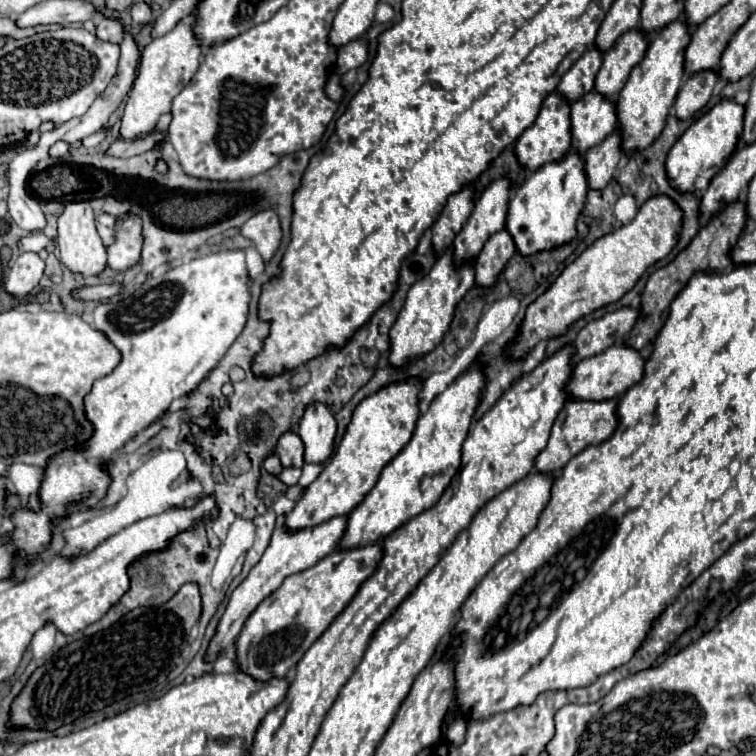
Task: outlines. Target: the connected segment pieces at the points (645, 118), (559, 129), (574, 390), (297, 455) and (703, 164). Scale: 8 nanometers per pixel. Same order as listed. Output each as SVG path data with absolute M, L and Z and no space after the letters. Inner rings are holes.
M685 18L671 22L651 38L645 58L631 70L631 76L617 98L619 130L623 134L623 148L641 150L647 148L663 130L671 106L675 104L683 74L685 74L685 50L691 42L689 24Z
M555 90L555 92L547 94L547 98L543 100L541 112L539 112L537 120L533 122L533 126L529 126L519 136L519 140L515 144L515 154L523 166L527 166L529 170L537 170L539 166L543 166L547 162L555 162L555 160L563 158L563 154L567 154L567 150L571 150L571 104L563 94L559 94Z
M613 344L605 352L583 358L581 362L575 364L573 368L573 378L567 386L571 398L575 400L609 400L609 398L619 398L623 396L639 378L643 378L643 366L645 358L641 356L639 350L627 346L627 344Z
M287 430L287 434L281 434L281 438L277 442L277 454L279 454L279 460L283 466L301 468L305 464L303 452L305 452L303 440L293 430Z
M725 98L699 120L695 120L691 128L679 138L679 142L675 142L675 146L667 154L667 174L677 190L695 194L703 194L703 190L707 190L711 178L727 164L729 156L737 148L737 142L743 132L743 114L743 104L733 98Z

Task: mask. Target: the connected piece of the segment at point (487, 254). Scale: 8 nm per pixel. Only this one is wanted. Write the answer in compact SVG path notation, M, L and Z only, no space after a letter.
M503 228L495 232L479 252L475 260L475 282L479 286L493 286L511 254L515 254L515 242L509 230Z

